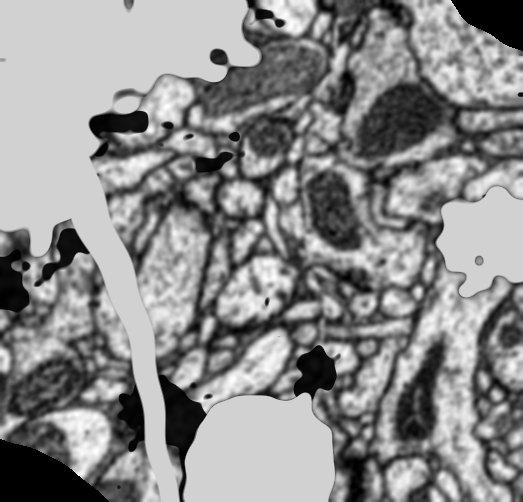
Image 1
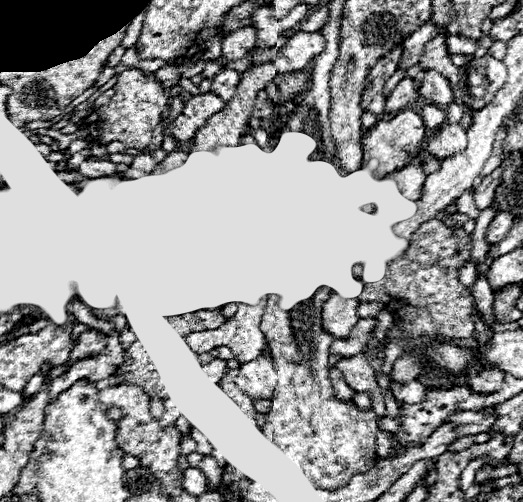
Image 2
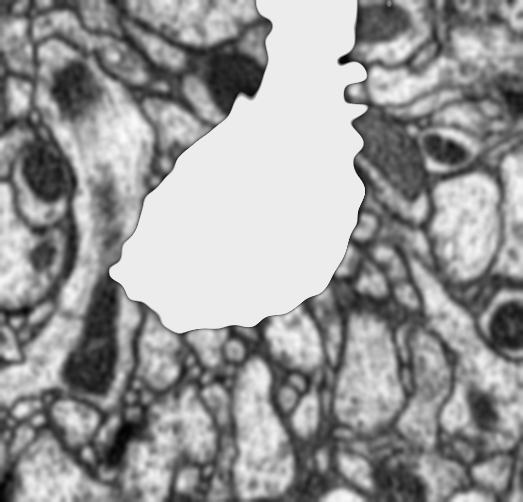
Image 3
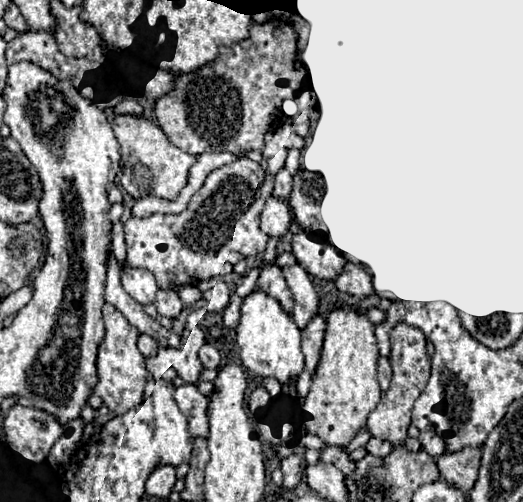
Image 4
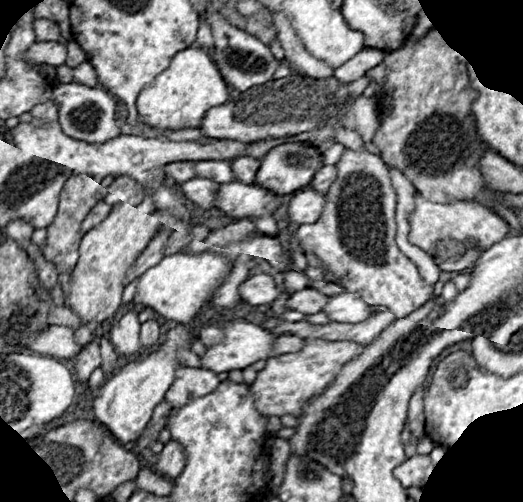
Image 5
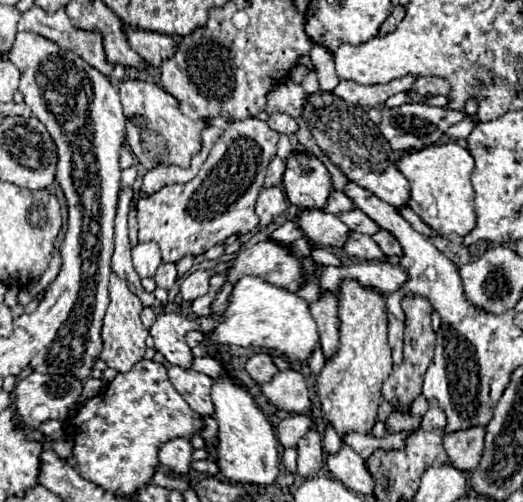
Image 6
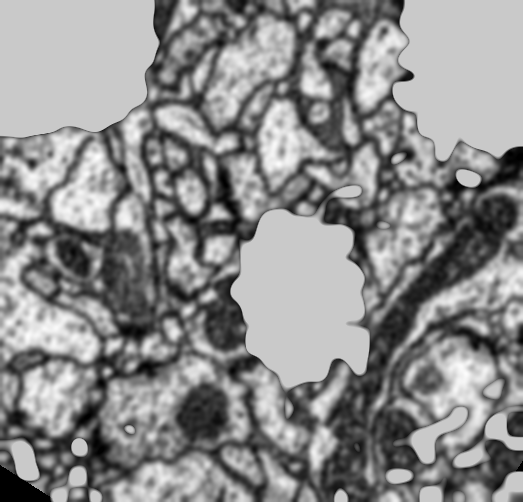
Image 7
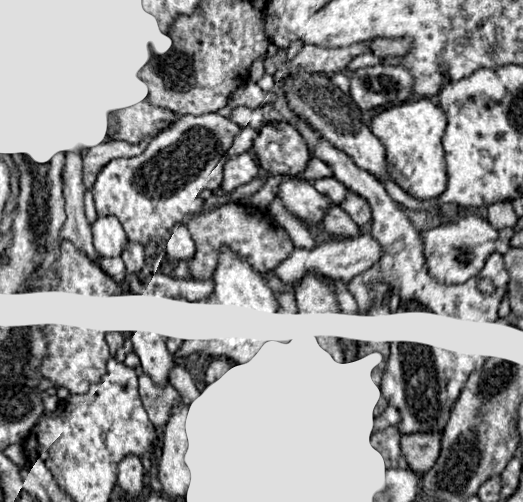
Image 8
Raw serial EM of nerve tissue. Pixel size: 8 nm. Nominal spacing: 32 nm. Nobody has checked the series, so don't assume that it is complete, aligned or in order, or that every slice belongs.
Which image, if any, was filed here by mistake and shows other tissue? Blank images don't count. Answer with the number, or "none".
2

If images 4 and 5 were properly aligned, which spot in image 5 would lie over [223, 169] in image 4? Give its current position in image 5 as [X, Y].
[389, 184]

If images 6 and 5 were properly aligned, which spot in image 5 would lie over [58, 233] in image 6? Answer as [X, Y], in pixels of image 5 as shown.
[435, 371]

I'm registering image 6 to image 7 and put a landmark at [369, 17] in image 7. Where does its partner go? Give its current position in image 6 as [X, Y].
[283, 478]

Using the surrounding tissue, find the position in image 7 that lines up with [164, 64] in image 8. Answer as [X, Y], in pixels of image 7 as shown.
[210, 422]

